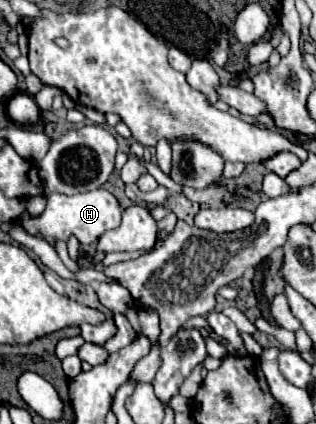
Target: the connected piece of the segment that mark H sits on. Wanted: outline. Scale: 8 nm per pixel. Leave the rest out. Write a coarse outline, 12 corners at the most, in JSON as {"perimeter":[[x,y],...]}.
{"perimeter":[[104,188],[48,194],[42,214],[18,224],[54,246],[76,236],[96,242],[120,224],[122,208]]}

